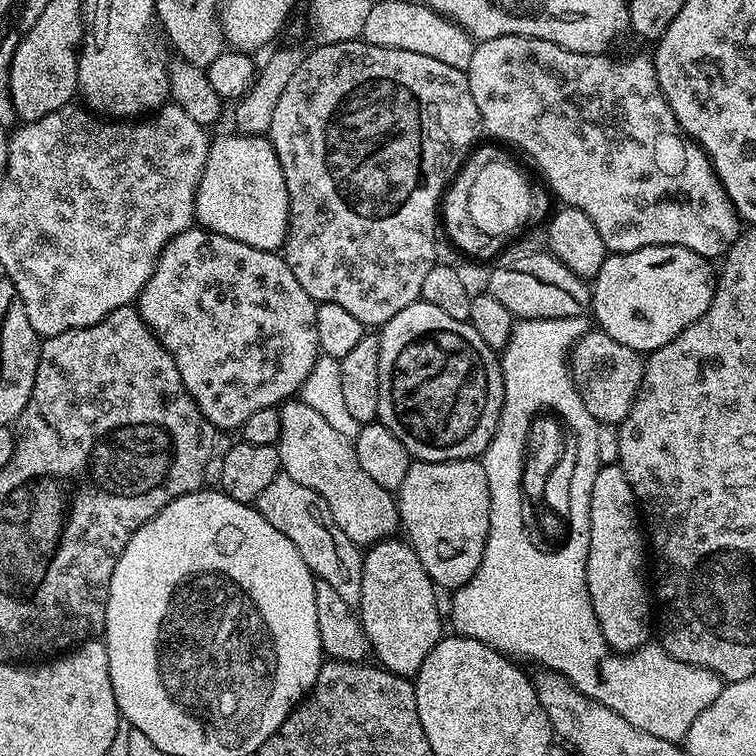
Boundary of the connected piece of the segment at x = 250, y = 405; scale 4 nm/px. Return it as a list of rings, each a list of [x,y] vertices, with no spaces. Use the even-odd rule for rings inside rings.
[[[199,226],[186,229],[164,247],[146,286],[138,297],[140,317],[146,322],[146,326],[150,326],[150,330],[156,335],[158,342],[162,342],[162,346],[166,346],[166,350],[176,360],[178,374],[182,374],[182,382],[186,386],[186,390],[194,398],[198,410],[202,410],[202,414],[217,430],[223,430],[223,428],[238,430],[242,426],[242,422],[246,422],[246,418],[252,417],[257,410],[275,408],[283,404],[285,400],[293,399],[299,393],[301,386],[306,382],[306,374],[310,374],[314,362],[322,354],[318,342],[316,305],[317,301],[312,300],[310,294],[306,294],[306,290],[302,290],[298,278],[294,278],[283,255],[276,252],[263,252],[254,246],[246,246],[246,242],[226,238],[222,234],[209,232],[207,228]]]

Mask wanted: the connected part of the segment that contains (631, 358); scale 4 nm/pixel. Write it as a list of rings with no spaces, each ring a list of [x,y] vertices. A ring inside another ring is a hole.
[[[589,330],[576,341],[570,353],[572,382],[597,424],[619,426],[630,414],[642,386],[644,361],[641,353],[630,350],[630,346],[622,346],[622,342],[614,342],[614,338],[599,330]]]

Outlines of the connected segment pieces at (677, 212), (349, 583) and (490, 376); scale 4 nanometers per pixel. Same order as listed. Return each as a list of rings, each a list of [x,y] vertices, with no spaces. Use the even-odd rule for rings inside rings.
[[[499,36],[489,40],[479,41],[475,45],[470,66],[466,71],[470,82],[470,94],[474,94],[474,106],[478,106],[480,122],[485,133],[488,132],[496,140],[505,140],[508,144],[517,144],[526,155],[532,156],[534,163],[540,167],[542,175],[548,179],[552,192],[561,201],[561,205],[577,208],[594,222],[602,242],[609,253],[633,252],[659,244],[673,244],[694,250],[694,254],[709,258],[722,258],[738,242],[742,231],[740,215],[734,210],[722,182],[712,169],[710,158],[702,151],[700,145],[688,139],[680,131],[678,118],[674,118],[674,110],[666,102],[666,98],[658,86],[655,59],[640,56],[637,60],[611,60],[611,55],[578,54],[566,50],[549,40],[533,36]]]
[[[278,475],[262,494],[258,494],[254,501],[254,506],[302,554],[302,558],[307,562],[316,580],[325,580],[342,594],[346,603],[353,606],[359,605],[362,594],[362,566],[364,557],[361,549],[338,527],[338,522],[334,522],[334,514],[330,514],[330,506],[326,506],[317,492],[310,490],[310,486],[302,486],[302,482],[294,482],[294,478],[286,475]]]
[[[424,300],[406,306],[406,310],[398,310],[390,322],[386,322],[378,332],[380,337],[380,353],[378,354],[378,420],[384,424],[406,446],[409,457],[430,462],[442,462],[443,460],[470,460],[483,457],[484,451],[492,441],[492,435],[496,433],[496,427],[500,421],[500,412],[504,408],[504,374],[500,370],[500,361],[497,353],[486,342],[482,342],[482,334],[474,330],[474,326],[467,320],[450,318],[438,306],[430,306]]]

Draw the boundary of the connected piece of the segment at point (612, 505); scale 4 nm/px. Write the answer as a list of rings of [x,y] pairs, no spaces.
[[[619,463],[606,464],[601,467],[600,473],[594,478],[594,490],[590,494],[590,534],[588,535],[588,557],[586,558],[586,586],[590,594],[590,602],[594,606],[594,614],[600,623],[600,629],[604,635],[604,640],[608,647],[614,652],[627,654],[633,652],[635,648],[649,643],[651,634],[654,632],[654,608],[650,603],[650,584],[644,581],[644,556],[646,560],[646,536],[641,528],[642,513],[637,505],[636,496],[632,493],[630,482],[626,482],[626,474],[620,469]]]

